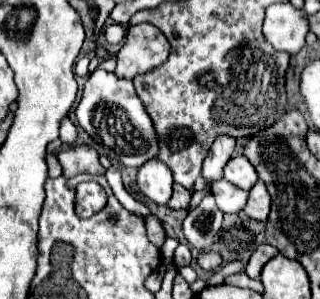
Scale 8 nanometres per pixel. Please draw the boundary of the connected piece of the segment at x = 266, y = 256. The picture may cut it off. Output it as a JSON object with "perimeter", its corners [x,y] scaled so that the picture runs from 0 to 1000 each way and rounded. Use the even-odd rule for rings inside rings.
{"perimeter":[[[838,813],[806,819],[806,826],[794,833],[794,846],[788,846],[788,860],[781,860],[781,873],[775,873],[775,886],[769,886],[763,906],[775,913],[775,926],[813,933],[819,893],[825,893],[850,860],[863,860],[863,853],[869,853],[869,833],[856,833],[850,819],[838,819]]]}

